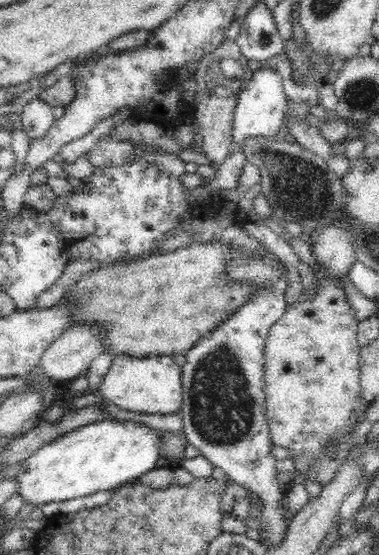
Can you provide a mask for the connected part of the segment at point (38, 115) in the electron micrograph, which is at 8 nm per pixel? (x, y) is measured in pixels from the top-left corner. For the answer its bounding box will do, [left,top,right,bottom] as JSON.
[18,97,56,138]

